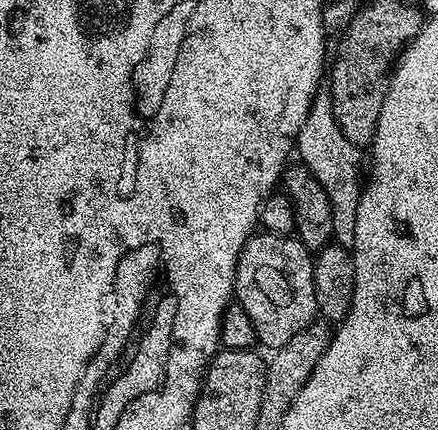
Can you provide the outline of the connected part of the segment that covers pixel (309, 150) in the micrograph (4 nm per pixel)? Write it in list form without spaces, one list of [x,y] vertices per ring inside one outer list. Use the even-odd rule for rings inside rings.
[[[322,89],[314,94],[307,121],[303,121],[297,134],[295,151],[301,154],[300,162],[303,166],[317,178],[319,185],[323,185],[327,201],[331,201],[334,240],[343,247],[352,248],[355,241],[355,213],[359,209],[363,190],[362,148],[343,137],[343,129],[339,129],[339,121],[335,121],[328,90]]]

